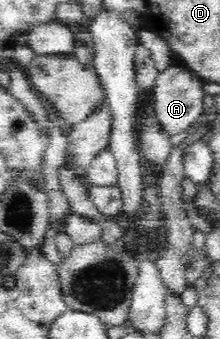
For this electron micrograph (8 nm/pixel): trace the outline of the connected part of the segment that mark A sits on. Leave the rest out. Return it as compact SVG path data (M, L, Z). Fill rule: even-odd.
M171 65L161 71L153 88L155 120L159 122L161 131L171 136L185 132L193 123L200 122L203 119L203 96L202 83L185 67Z

